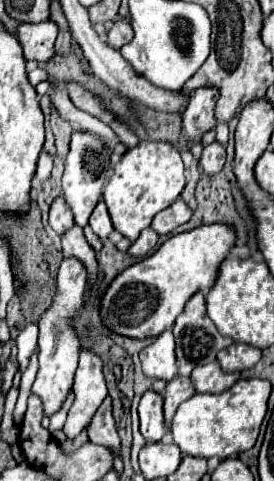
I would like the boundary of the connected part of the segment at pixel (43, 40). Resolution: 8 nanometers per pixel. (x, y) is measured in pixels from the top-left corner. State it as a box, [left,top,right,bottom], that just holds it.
[17,21,57,61]

